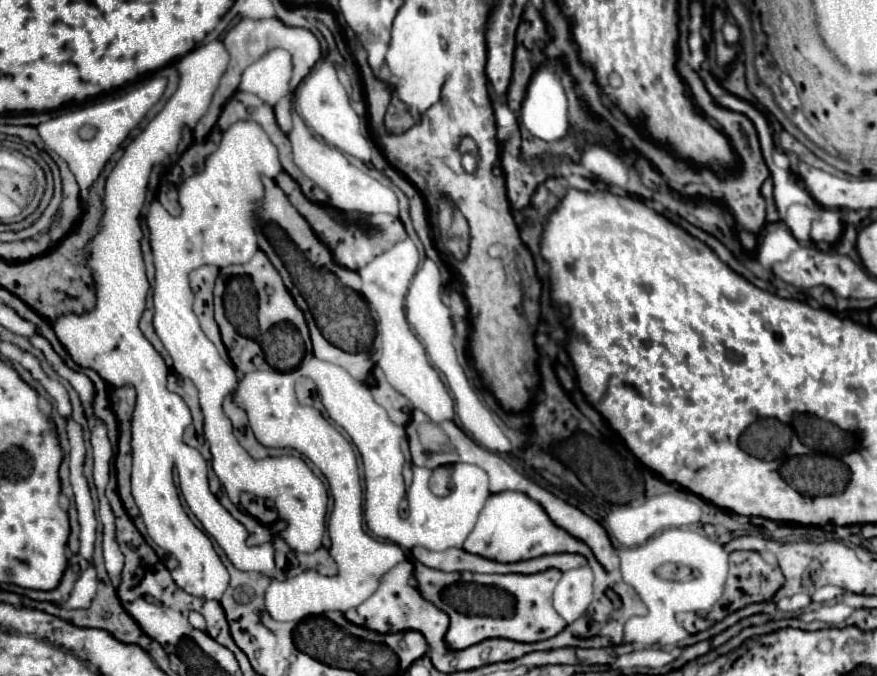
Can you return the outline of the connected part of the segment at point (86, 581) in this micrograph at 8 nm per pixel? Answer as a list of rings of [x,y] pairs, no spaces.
[[[88,567],[74,581],[72,595],[66,601],[66,607],[88,607],[88,603],[92,601],[94,595],[96,595],[96,571],[94,571],[94,567]]]

